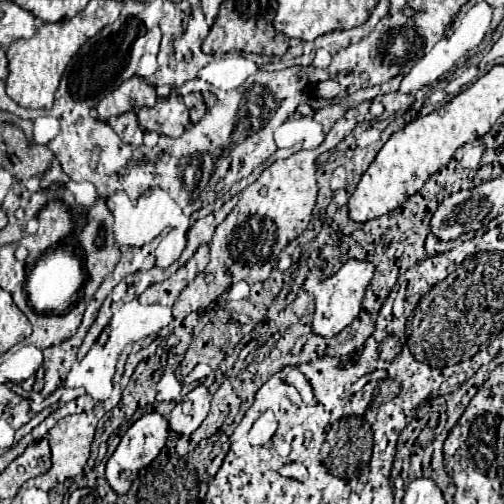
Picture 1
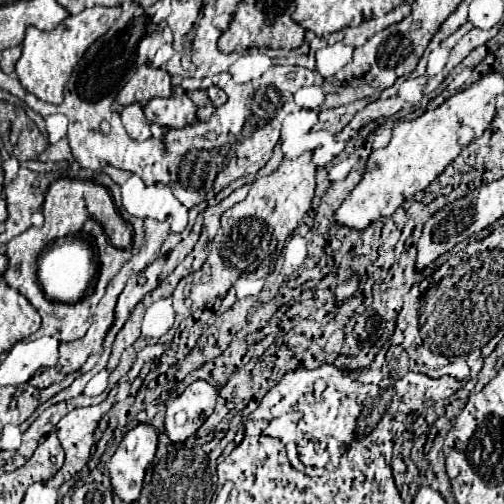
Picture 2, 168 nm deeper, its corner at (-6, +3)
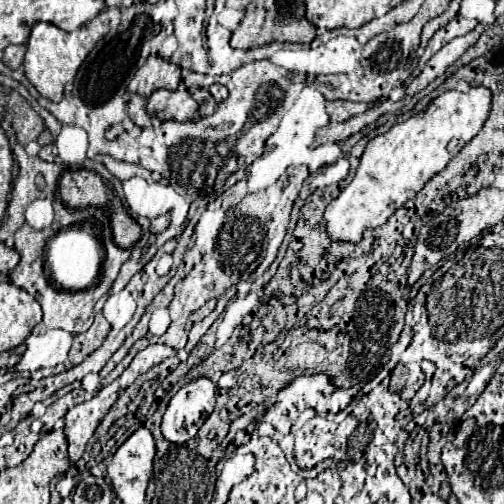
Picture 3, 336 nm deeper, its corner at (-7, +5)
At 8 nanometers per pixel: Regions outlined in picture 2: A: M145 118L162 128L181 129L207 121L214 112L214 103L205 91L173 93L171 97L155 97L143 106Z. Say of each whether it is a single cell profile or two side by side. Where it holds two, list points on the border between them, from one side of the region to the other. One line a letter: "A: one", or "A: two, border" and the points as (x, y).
A: two, border (189, 93), (190, 100), (195, 106), (195, 114), (198, 121)

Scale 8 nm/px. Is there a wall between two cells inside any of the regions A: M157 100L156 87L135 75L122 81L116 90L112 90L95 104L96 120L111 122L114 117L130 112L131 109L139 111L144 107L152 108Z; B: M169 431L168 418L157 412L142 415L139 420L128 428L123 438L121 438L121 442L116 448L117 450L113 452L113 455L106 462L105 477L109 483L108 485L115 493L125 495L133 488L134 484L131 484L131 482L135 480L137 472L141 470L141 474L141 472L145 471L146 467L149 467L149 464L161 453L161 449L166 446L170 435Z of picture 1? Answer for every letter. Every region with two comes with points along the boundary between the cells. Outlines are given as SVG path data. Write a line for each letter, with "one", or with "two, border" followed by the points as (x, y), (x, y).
A: one
B: one

